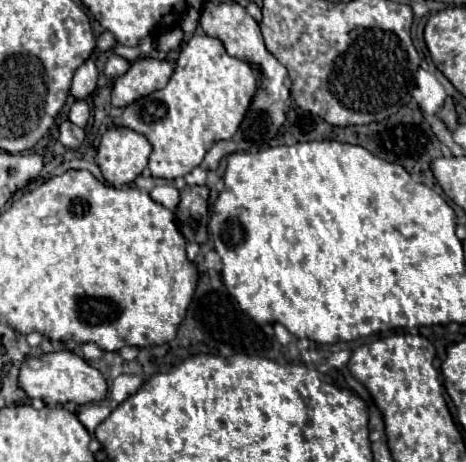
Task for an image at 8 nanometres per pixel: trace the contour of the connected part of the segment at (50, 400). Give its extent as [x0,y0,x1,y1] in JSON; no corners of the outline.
[19,351,107,405]

